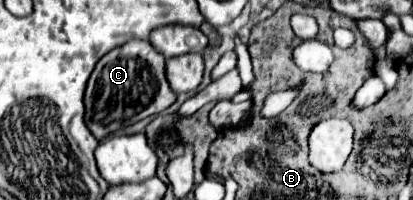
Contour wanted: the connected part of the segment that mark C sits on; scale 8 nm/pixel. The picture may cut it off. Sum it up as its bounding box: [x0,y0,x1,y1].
[84,39,176,139]

